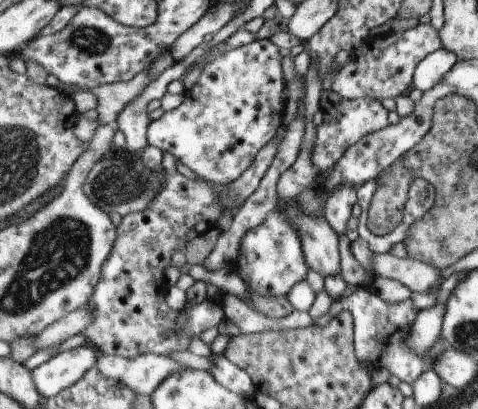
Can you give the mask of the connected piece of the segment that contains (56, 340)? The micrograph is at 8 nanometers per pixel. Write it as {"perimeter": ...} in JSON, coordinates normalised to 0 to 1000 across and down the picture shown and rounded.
{"perimeter":[[[188,748],[169,751],[146,770],[132,775],[113,795],[98,800],[73,824],[77,856],[100,853],[142,834],[146,824],[174,814],[182,800],[192,795],[199,765]]]}

